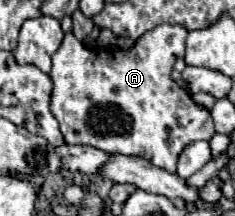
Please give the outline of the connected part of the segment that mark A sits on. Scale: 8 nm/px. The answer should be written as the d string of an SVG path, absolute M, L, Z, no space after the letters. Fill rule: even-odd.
M157 25L155 29L141 35L135 45L127 51L85 47L73 33L67 33L61 49L53 55L53 69L49 73L53 83L51 113L61 125L65 143L69 145L91 145L107 153L135 155L151 161L153 165L175 173L177 157L185 145L197 139L211 139L215 135L211 113L199 107L191 95L181 89L173 79L171 71L177 55L185 55L187 29L183 25Z

